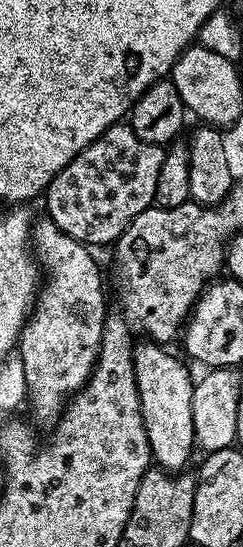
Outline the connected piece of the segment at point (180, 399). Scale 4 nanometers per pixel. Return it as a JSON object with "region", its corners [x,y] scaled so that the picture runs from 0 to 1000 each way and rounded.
{"region":[[[617,620],[584,627],[551,633],[556,691],[621,839],[650,856],[683,857],[691,865],[733,865],[782,852],[770,848],[786,843],[786,826],[811,821],[794,788],[802,697],[782,678],[687,640],[700,636]]]}

